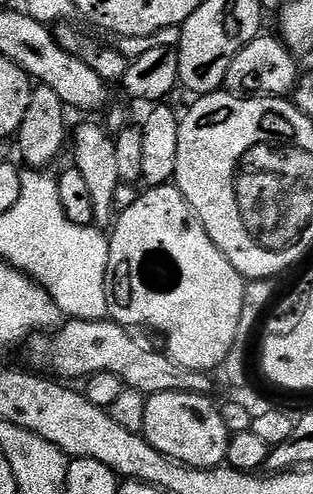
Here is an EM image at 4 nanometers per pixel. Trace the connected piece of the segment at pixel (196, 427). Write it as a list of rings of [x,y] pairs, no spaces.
[[[168,391],[167,393],[155,393],[154,395],[150,395],[147,398],[147,417],[143,417],[143,425],[144,429],[144,437],[145,440],[150,443],[150,445],[156,449],[160,455],[166,455],[168,459],[172,459],[175,463],[180,463],[187,467],[199,467],[202,469],[212,469],[215,467],[220,467],[225,463],[225,454],[227,453],[227,445],[229,444],[229,430],[227,429],[227,425],[223,425],[223,417],[221,416],[220,406],[215,402],[212,403],[212,398],[206,397],[204,395],[192,395],[191,393],[187,393],[186,391]]]

